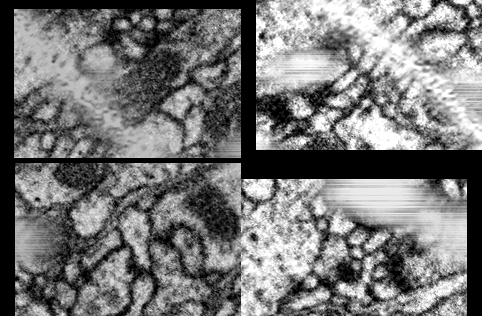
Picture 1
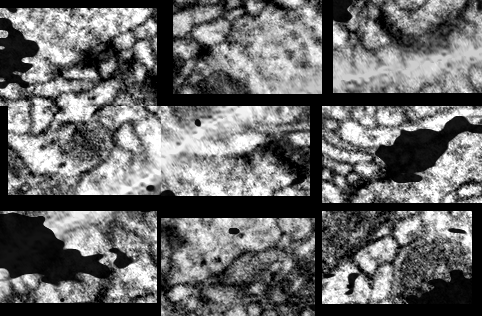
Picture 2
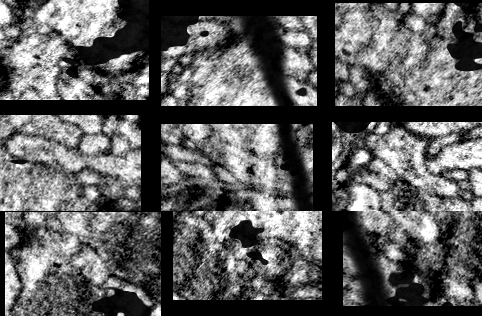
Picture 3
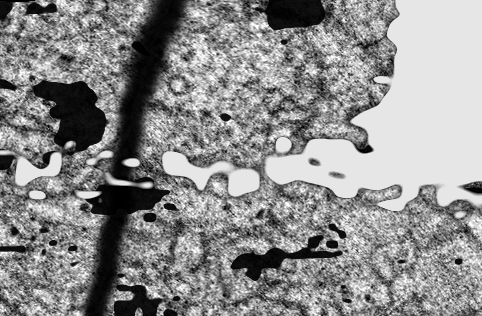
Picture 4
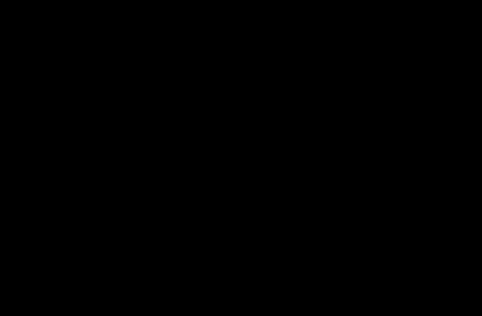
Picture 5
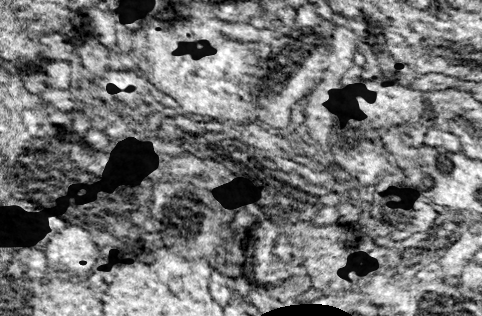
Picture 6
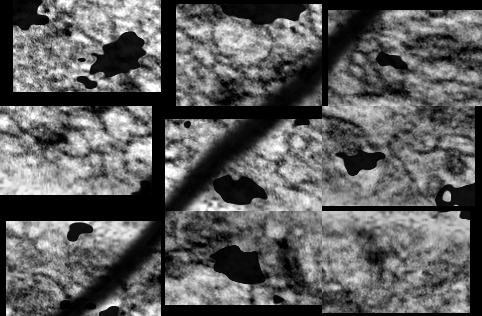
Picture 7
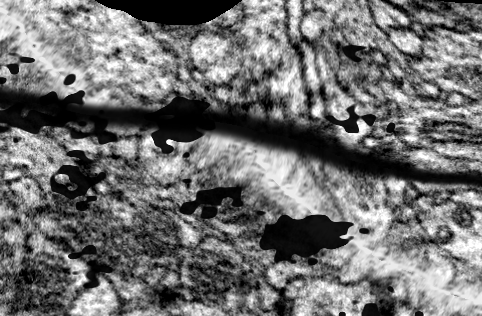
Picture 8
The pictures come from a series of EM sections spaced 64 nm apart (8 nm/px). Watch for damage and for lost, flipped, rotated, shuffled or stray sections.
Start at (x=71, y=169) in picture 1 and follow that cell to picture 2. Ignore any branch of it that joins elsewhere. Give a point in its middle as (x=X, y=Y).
(x=76, y=148)

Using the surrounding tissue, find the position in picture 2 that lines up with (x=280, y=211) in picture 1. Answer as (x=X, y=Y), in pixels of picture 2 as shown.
(x=315, y=20)

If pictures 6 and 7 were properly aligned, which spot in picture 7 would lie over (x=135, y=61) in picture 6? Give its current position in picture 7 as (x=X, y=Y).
(x=174, y=151)

